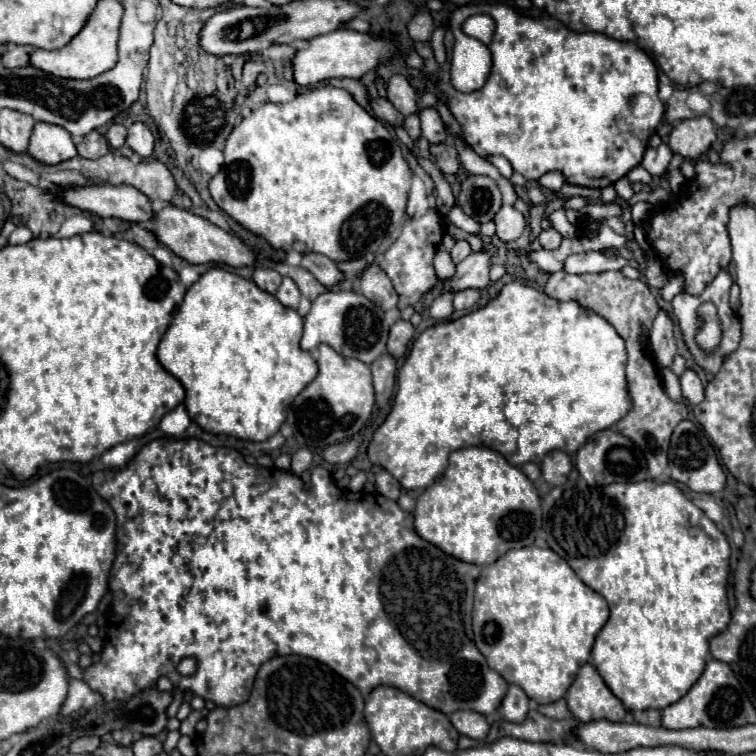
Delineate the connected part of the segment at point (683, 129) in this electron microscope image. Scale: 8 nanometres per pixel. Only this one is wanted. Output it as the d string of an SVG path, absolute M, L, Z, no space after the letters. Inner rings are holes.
M696 116L682 120L672 132L668 146L672 152L682 154L684 158L700 158L716 140L714 122L708 116Z

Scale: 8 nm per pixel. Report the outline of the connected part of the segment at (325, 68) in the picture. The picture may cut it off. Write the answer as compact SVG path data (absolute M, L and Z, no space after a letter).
M340 28L324 36L314 36L308 40L308 48L296 50L292 58L294 82L300 86L314 86L332 78L362 78L366 72L374 70L378 62L386 62L396 52L396 46L386 38L376 38L372 34L360 34L350 28Z

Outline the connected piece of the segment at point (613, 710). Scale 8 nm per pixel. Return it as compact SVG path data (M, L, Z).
M584 664L578 670L576 680L566 692L566 702L580 722L622 722L626 714L624 704L610 692L610 688L604 684L602 676L592 664Z

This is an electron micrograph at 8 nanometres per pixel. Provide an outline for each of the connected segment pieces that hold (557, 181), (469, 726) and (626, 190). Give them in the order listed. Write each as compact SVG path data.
M548 172L544 176L540 176L540 180L536 180L538 186L548 188L548 190L560 190L564 186L564 176L560 172Z
M458 710L458 712L450 714L450 722L458 730L458 734L464 734L474 740L484 740L490 730L486 718L472 710Z
M626 176L614 183L614 188L620 199L629 200L634 195L632 184L628 181Z

